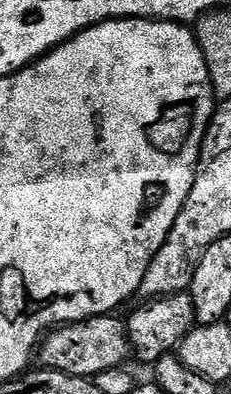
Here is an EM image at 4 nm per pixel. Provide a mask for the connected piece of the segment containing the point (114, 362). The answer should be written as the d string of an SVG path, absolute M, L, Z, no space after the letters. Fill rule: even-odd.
M114 314L93 316L91 320L83 320L80 324L64 324L61 328L47 332L36 352L37 359L39 361L42 359L41 367L52 372L63 372L69 376L85 376L87 378L104 374L104 370L123 367L127 363L125 360L131 359L132 349L126 321L122 318L117 320L118 318Z

